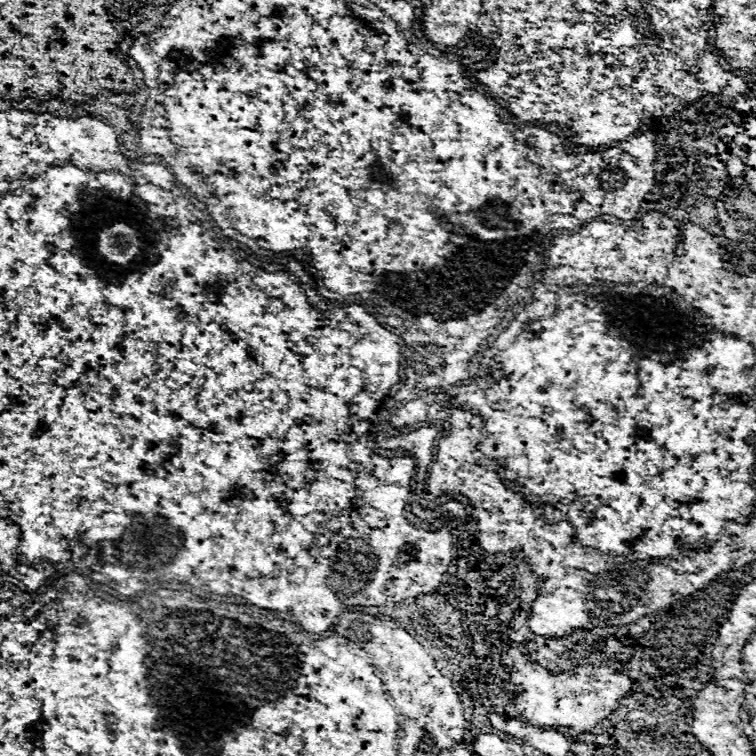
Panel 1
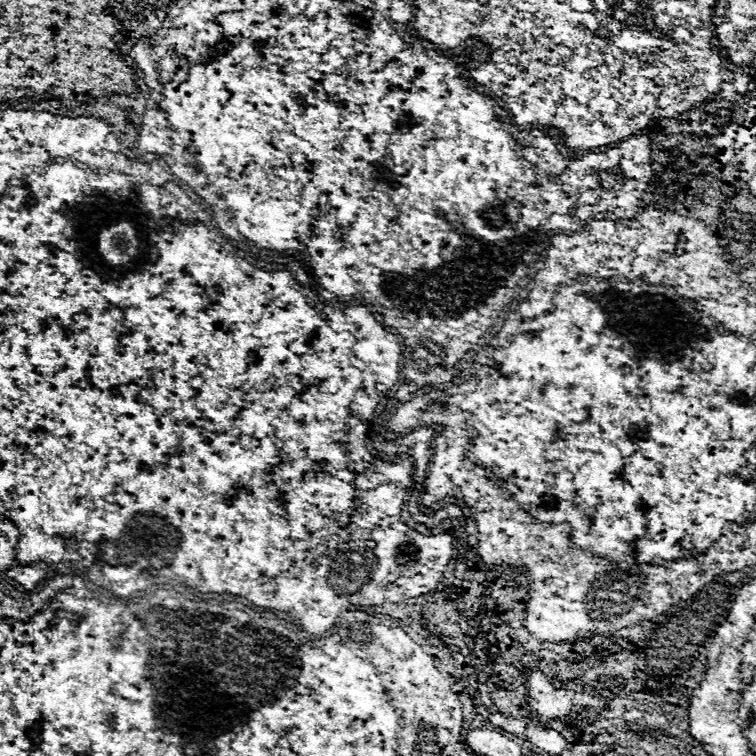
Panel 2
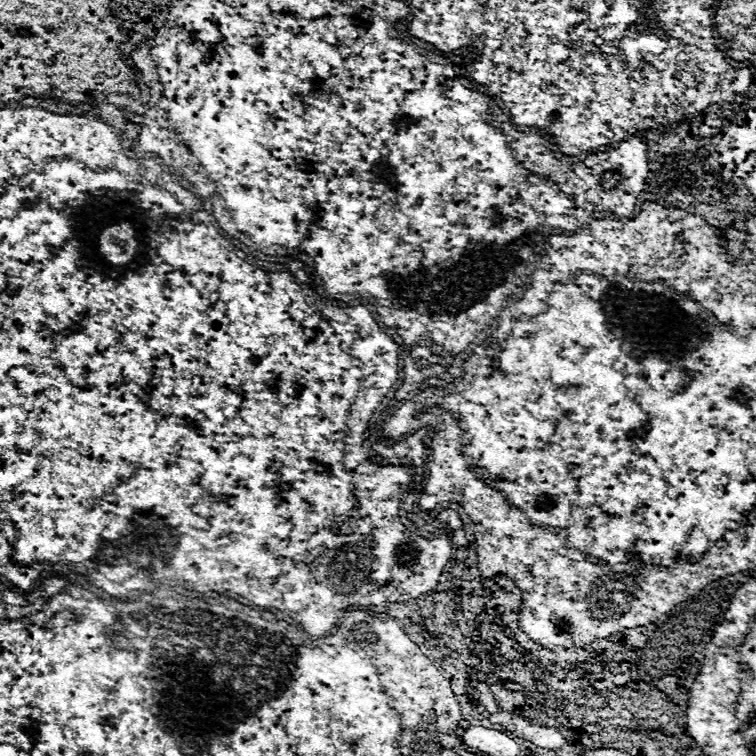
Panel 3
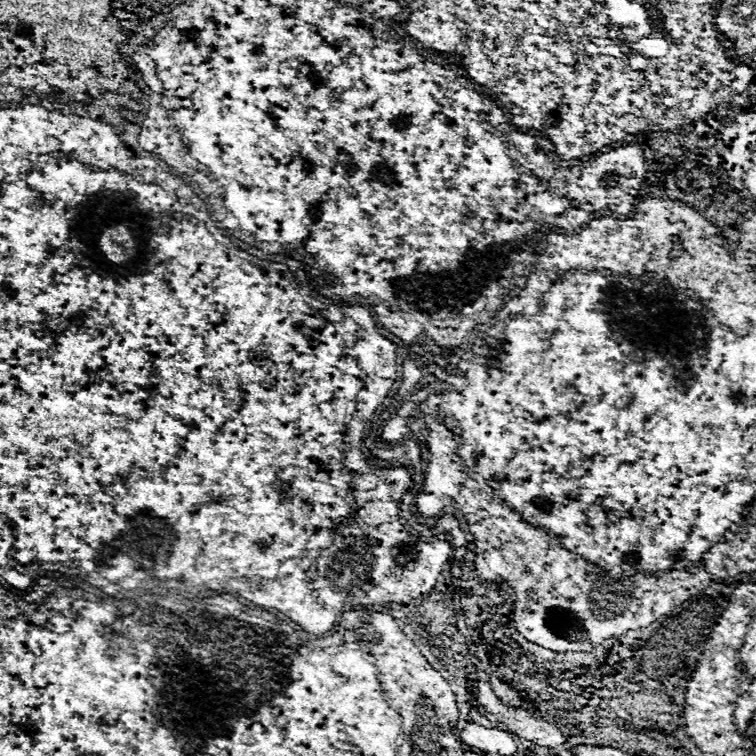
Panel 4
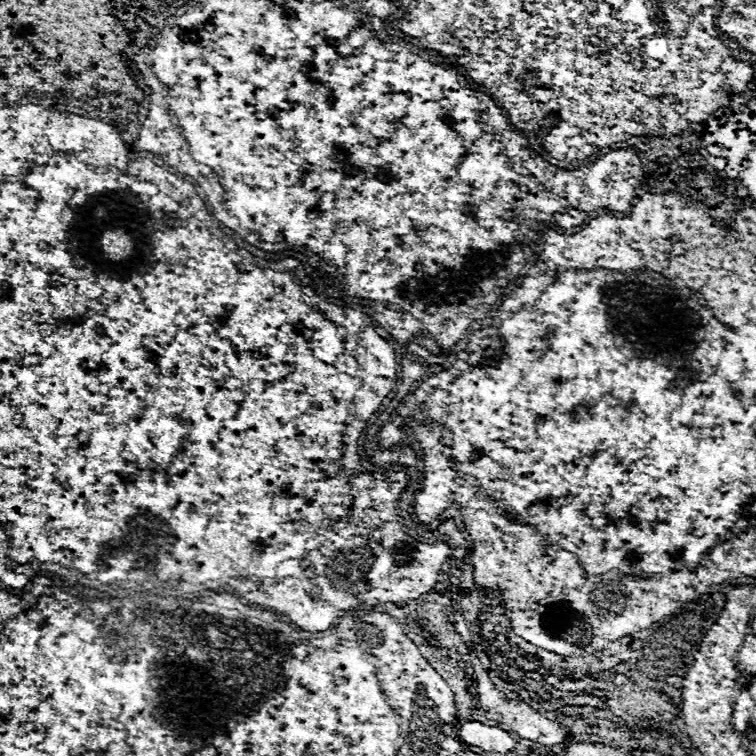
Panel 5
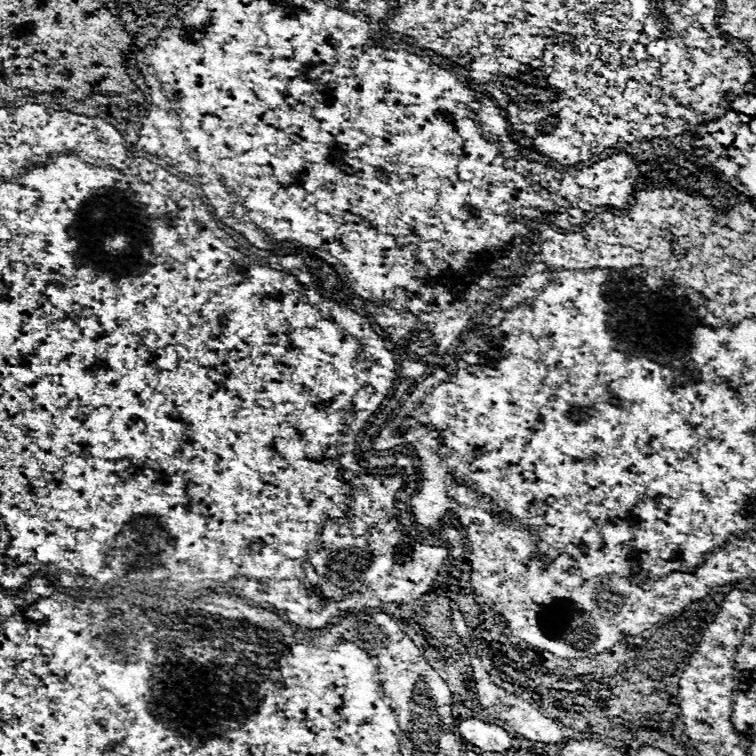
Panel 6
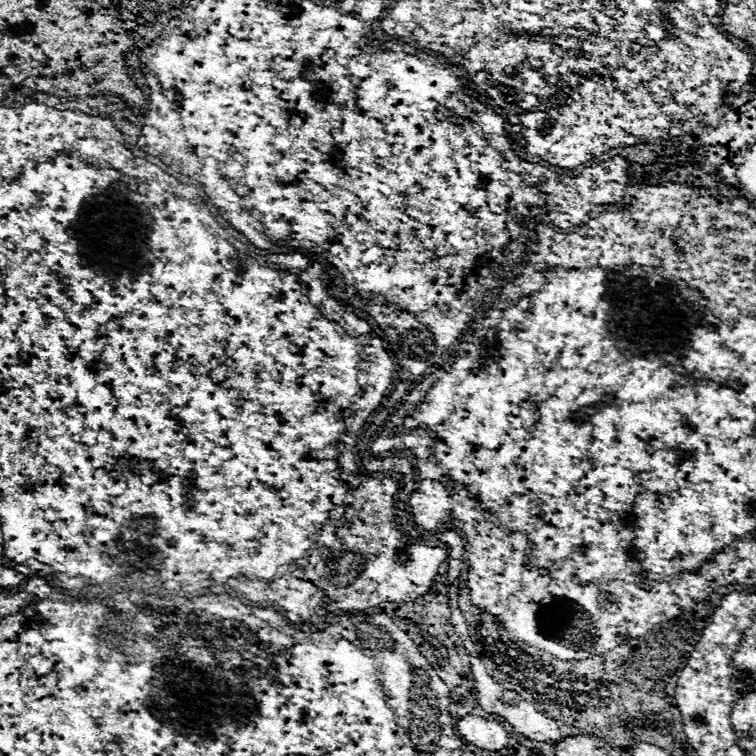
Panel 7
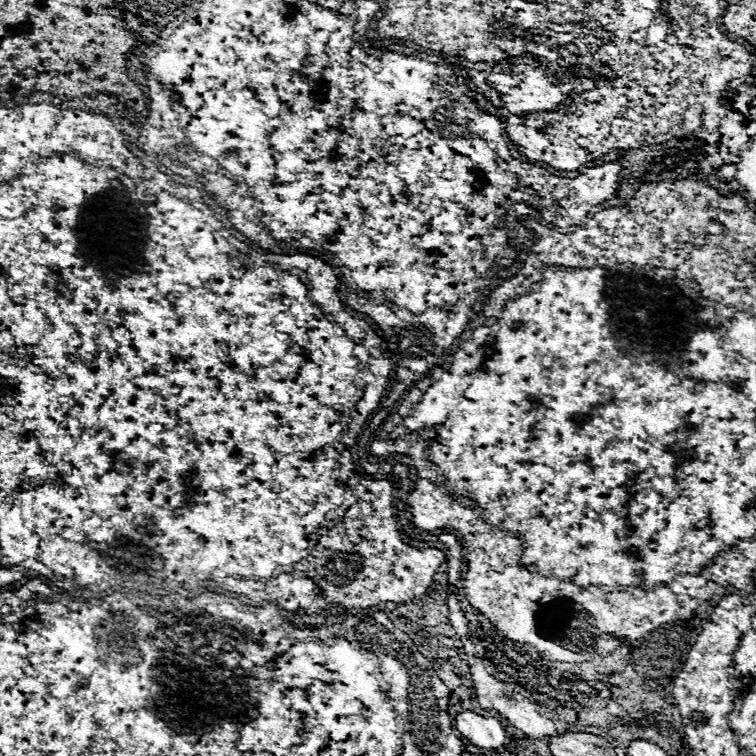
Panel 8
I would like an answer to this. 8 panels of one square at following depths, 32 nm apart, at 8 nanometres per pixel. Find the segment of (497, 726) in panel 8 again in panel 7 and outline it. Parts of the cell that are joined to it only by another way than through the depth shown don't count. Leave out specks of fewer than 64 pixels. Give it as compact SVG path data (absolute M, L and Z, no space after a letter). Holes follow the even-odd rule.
M466 714L456 722L456 728L468 744L474 744L482 750L498 752L508 744L508 734L496 720L486 720L482 716Z

